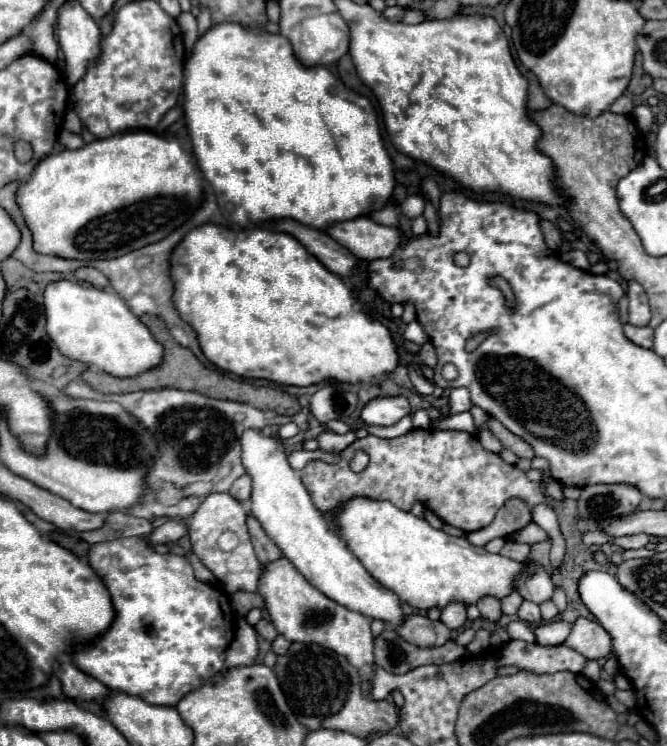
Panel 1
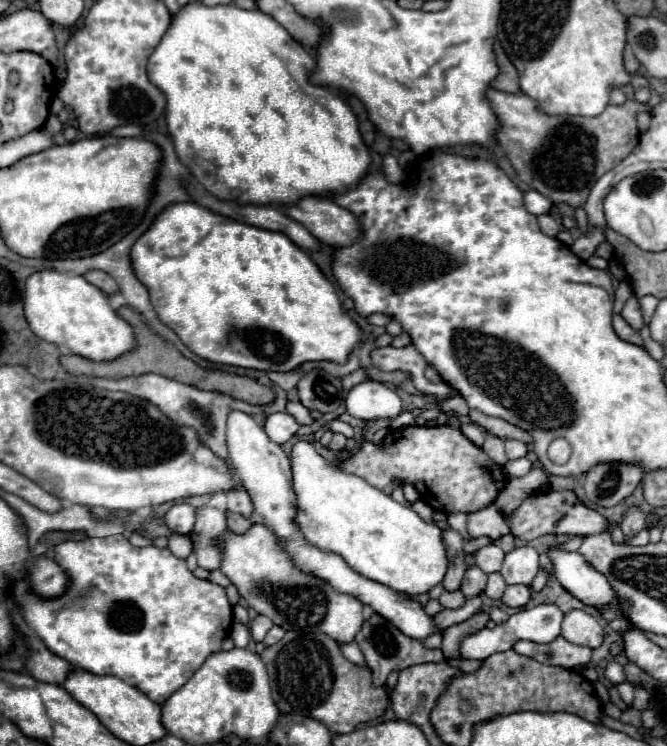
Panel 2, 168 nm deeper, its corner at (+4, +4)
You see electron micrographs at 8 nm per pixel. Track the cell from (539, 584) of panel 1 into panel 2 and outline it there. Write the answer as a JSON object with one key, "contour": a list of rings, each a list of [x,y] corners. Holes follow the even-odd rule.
{"contour":[[[519,546],[505,554],[501,576],[507,584],[523,584],[531,586],[535,574],[539,570],[539,554],[531,546]]]}

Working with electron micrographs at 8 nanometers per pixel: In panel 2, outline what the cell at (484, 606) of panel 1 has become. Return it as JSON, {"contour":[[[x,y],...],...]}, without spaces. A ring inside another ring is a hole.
{"contour":[[[469,566],[461,582],[461,592],[465,596],[477,596],[485,590],[485,584],[487,584],[487,574],[477,566]]]}

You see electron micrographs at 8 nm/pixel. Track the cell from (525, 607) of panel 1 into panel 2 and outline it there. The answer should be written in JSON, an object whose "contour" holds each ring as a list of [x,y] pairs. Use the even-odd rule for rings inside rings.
{"contour":[[[513,584],[513,586],[507,586],[503,596],[501,596],[501,602],[507,604],[507,606],[513,606],[513,608],[521,608],[529,602],[531,598],[531,592],[527,586],[521,586],[521,584]]]}

